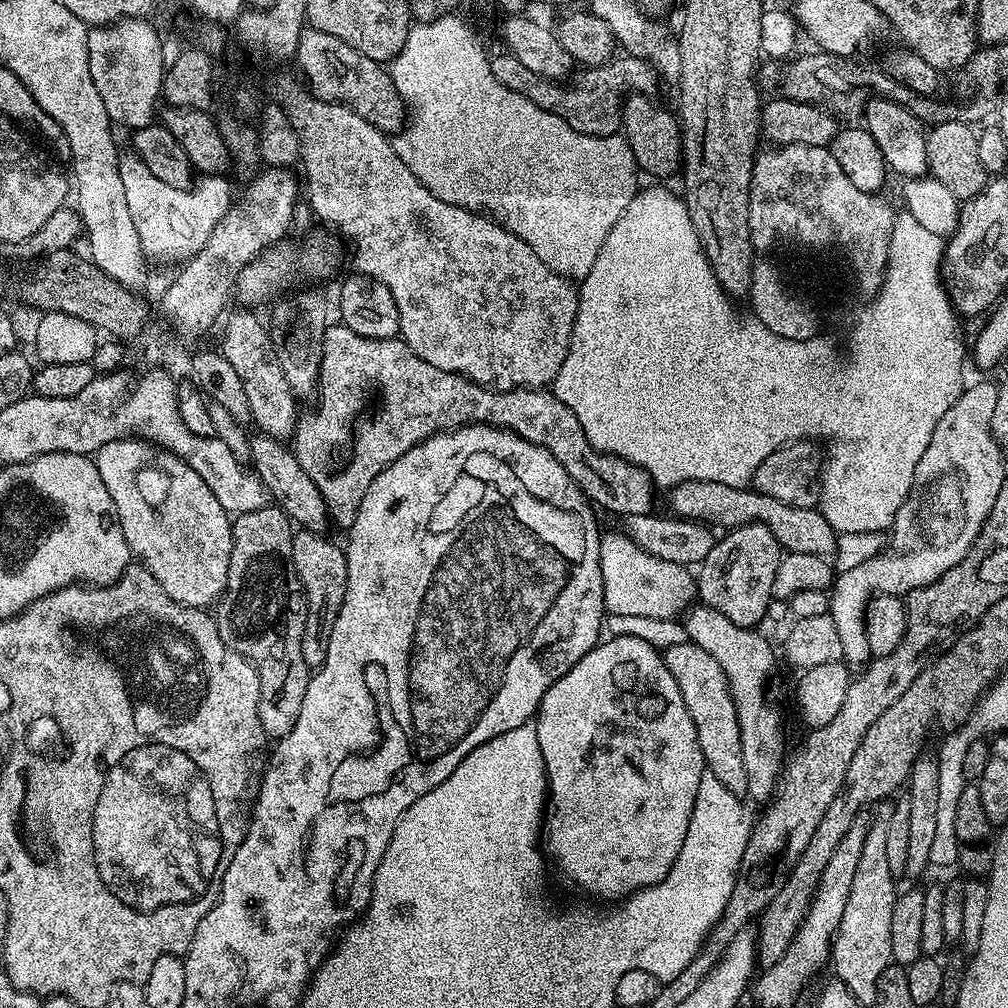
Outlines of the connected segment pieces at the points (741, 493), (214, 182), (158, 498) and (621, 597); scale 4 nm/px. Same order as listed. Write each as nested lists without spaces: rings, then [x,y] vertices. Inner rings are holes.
[[[687,480],[677,484],[667,496],[668,504],[676,511],[673,513],[677,517],[693,522],[721,524],[721,529],[724,530],[740,528],[744,524],[761,524],[766,526],[766,530],[770,530],[770,534],[774,534],[774,538],[778,538],[781,549],[788,552],[828,558],[836,548],[838,534],[816,508],[791,508],[774,498],[761,496],[759,492],[747,487],[734,488],[722,483],[701,480]]]
[[[134,154],[121,155],[120,170],[131,221],[138,230],[141,246],[152,258],[157,256],[160,260],[186,262],[198,254],[198,250],[206,246],[210,230],[218,226],[234,200],[234,196],[228,193],[228,184],[223,180],[225,177],[220,174],[201,175],[193,188],[166,186],[166,182],[162,182],[162,178],[154,178],[154,174],[150,174]]]
[[[139,438],[106,442],[106,446],[94,453],[94,459],[102,482],[106,482],[106,490],[110,490],[114,516],[120,522],[129,553],[135,559],[137,556],[142,567],[158,578],[158,586],[162,586],[174,602],[203,609],[215,605],[224,593],[230,570],[232,520],[222,502],[214,498],[214,490],[210,490],[210,486],[206,486],[206,482],[202,482],[202,478],[198,478],[198,474],[173,452]]]
[[[608,531],[600,537],[600,565],[604,587],[605,613],[637,616],[640,620],[676,620],[697,595],[693,573],[685,565],[654,558],[623,531]]]

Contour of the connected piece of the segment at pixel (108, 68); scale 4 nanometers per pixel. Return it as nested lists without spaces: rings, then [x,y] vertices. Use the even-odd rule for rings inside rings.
[[[128,17],[112,25],[91,27],[88,31],[92,81],[104,101],[110,121],[130,132],[155,121],[155,106],[163,89],[162,38],[151,24],[143,17]]]

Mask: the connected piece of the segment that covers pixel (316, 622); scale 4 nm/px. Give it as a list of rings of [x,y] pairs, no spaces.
[[[300,530],[292,537],[292,565],[304,588],[304,599],[308,601],[308,617],[302,634],[302,658],[310,666],[324,663],[328,653],[326,639],[334,618],[346,594],[346,558],[341,545],[331,544],[327,535]]]

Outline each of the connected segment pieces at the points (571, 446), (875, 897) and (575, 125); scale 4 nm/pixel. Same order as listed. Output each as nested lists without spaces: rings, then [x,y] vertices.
[[[329,323],[320,341],[320,380],[316,383],[314,396],[317,399],[316,409],[305,416],[303,413],[297,419],[296,431],[290,437],[290,451],[310,482],[314,482],[318,488],[318,494],[328,507],[331,523],[337,524],[341,530],[352,527],[358,506],[366,490],[370,490],[370,482],[374,482],[376,475],[386,470],[386,466],[437,432],[463,428],[466,424],[489,424],[492,428],[504,428],[507,432],[526,438],[526,442],[534,442],[550,450],[550,454],[558,458],[562,470],[583,490],[597,509],[620,512],[621,517],[650,512],[654,485],[646,470],[634,466],[623,456],[597,452],[589,444],[578,418],[574,418],[574,412],[551,391],[511,388],[508,392],[501,392],[486,388],[456,372],[430,366],[430,362],[418,358],[418,354],[411,352],[399,338],[370,340],[354,334],[344,324]]]
[[[873,823],[862,846],[862,858],[858,858],[858,874],[854,874],[854,886],[850,886],[850,898],[842,914],[840,931],[832,942],[830,968],[836,971],[835,979],[854,994],[862,1006],[871,1006],[880,992],[882,974],[892,964],[890,950],[890,922],[894,918],[894,904],[898,887],[890,862],[886,862],[887,823]]]
[[[511,54],[492,56],[492,76],[506,90],[514,94],[522,94],[534,106],[542,106],[542,110],[550,110],[550,114],[558,114],[574,130],[591,136],[614,136],[622,128],[622,109],[629,94],[652,94],[658,81],[658,73],[652,65],[633,56],[621,55],[620,64],[609,62],[598,68],[588,68],[576,81],[572,88],[567,83],[544,79],[528,70]]]

